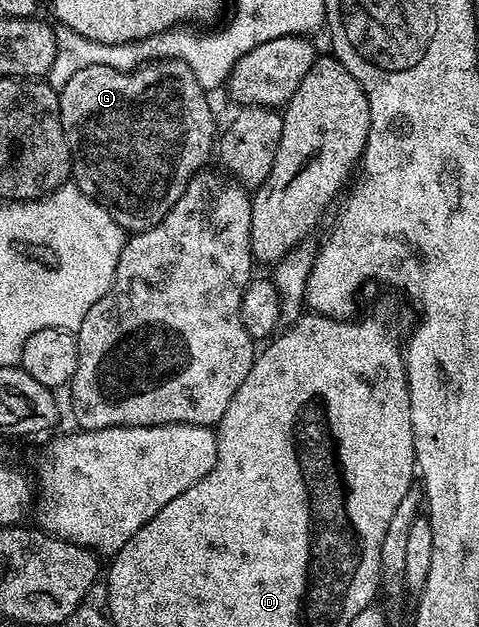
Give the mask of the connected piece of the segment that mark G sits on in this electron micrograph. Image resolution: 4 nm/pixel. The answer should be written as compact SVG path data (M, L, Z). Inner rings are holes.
M157 58L155 62L145 62L136 70L119 70L118 68L102 68L101 66L82 68L78 72L74 72L72 79L66 83L66 88L62 88L58 93L60 95L62 128L72 153L72 178L75 185L79 186L82 192L86 192L86 196L90 196L98 205L105 206L112 219L125 232L140 234L144 230L157 226L166 216L166 212L170 212L170 208L174 208L174 204L178 204L182 192L186 192L192 177L207 167L204 165L207 164L208 157L211 154L213 157L218 129L216 130L216 122L212 119L212 110L208 107L209 95L200 87L198 80L194 80L194 72L190 72L190 68L184 62L179 62L173 58Z

